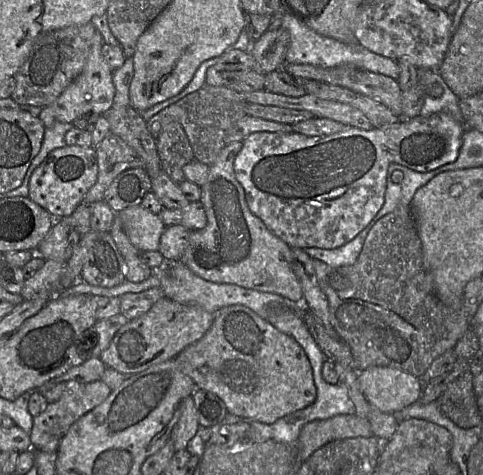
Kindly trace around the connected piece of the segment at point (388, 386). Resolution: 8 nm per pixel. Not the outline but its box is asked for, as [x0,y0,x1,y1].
[358,366,423,414]

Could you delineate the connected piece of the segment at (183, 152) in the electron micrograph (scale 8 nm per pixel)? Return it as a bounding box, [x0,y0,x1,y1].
[157,122,194,184]

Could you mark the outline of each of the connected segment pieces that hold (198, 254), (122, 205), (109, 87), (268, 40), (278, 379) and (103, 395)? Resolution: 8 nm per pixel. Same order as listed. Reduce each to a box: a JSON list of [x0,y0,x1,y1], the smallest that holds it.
[[182,141,303,305],[104,168,151,214],[51,30,115,123],[206,28,290,87],[174,305,316,424],[29,380,112,452]]

